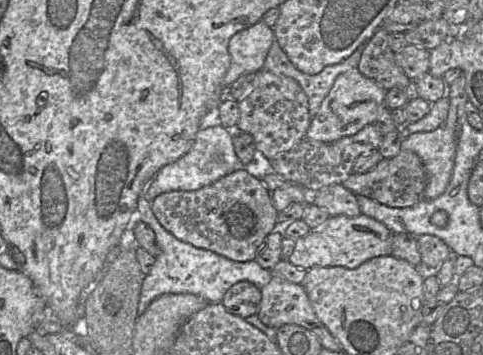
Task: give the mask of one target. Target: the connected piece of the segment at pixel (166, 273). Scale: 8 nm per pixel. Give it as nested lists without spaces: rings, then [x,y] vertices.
[[[142,196],[138,199],[134,217],[152,228],[160,247],[160,254],[156,257],[151,271],[143,278],[138,316],[145,312],[153,300],[164,294],[193,294],[208,303],[220,303],[227,290],[240,281],[248,281],[261,289],[272,278],[271,271],[262,268],[255,260],[233,261],[177,239],[159,223],[152,212],[151,202]]]

